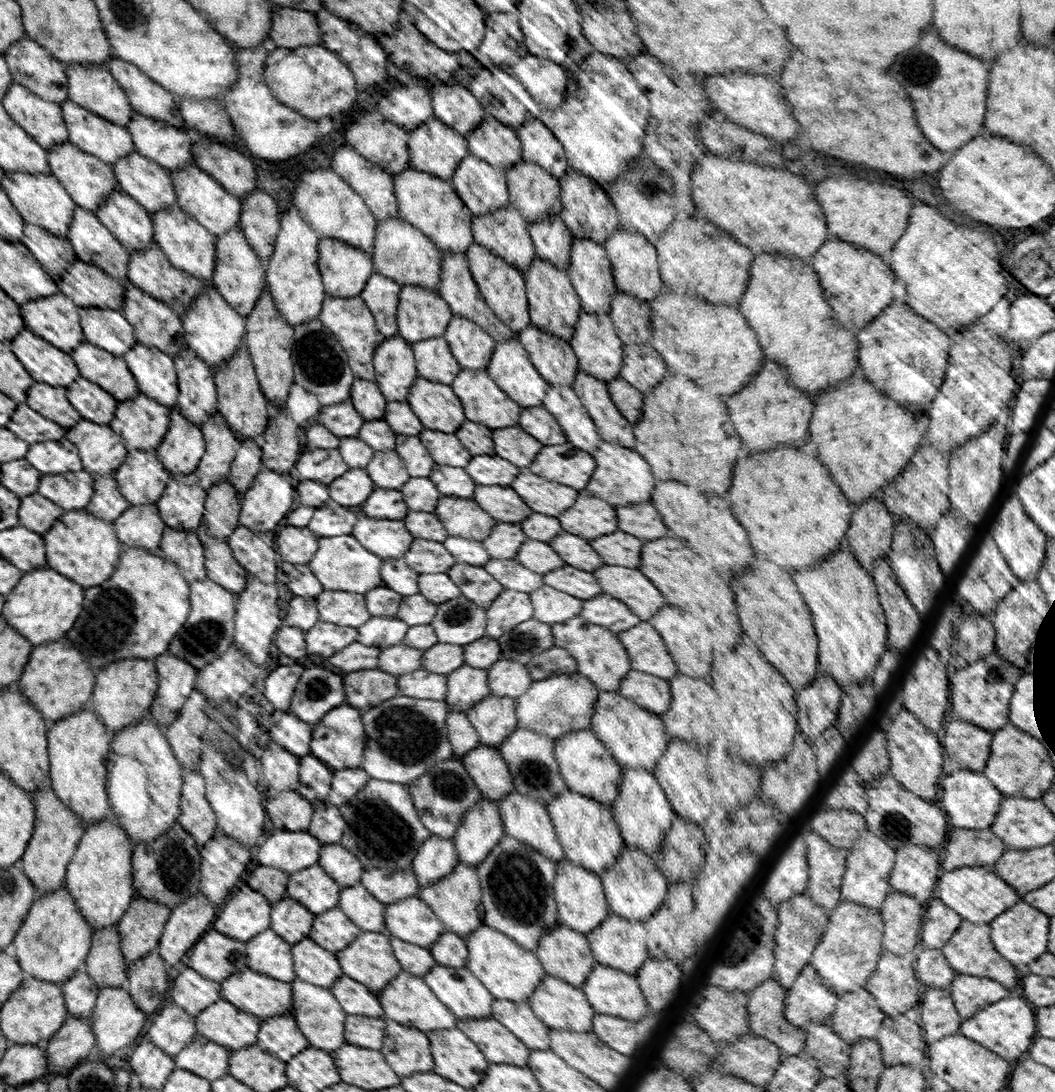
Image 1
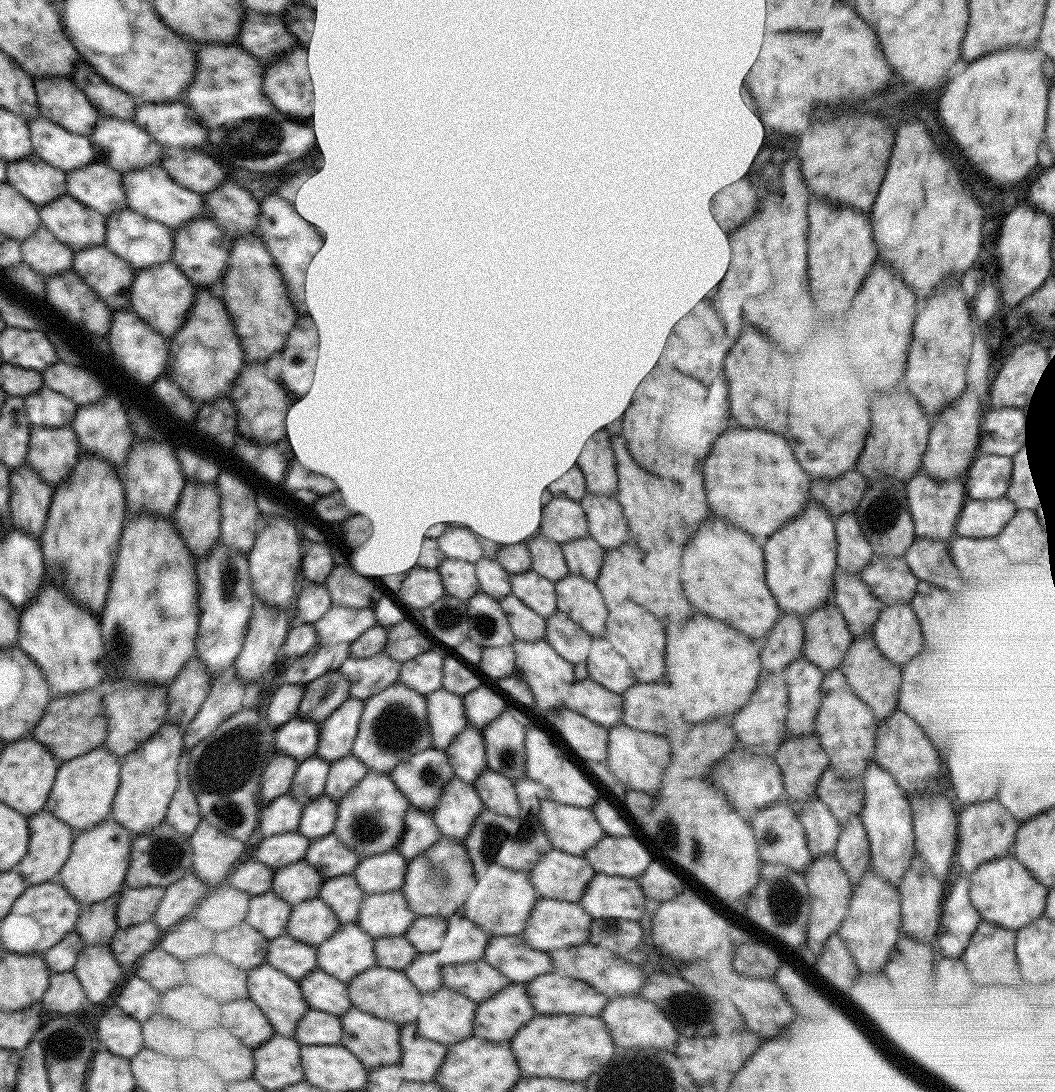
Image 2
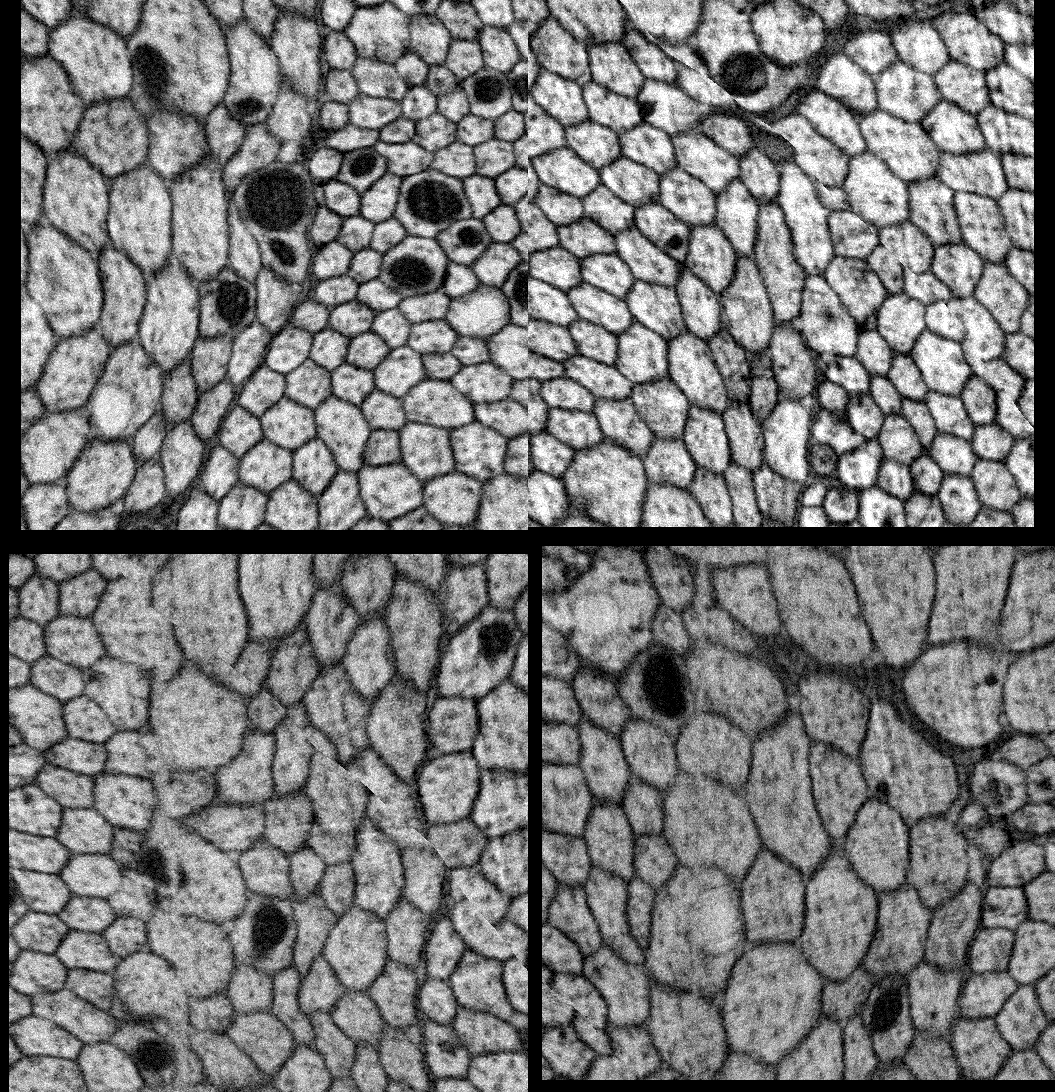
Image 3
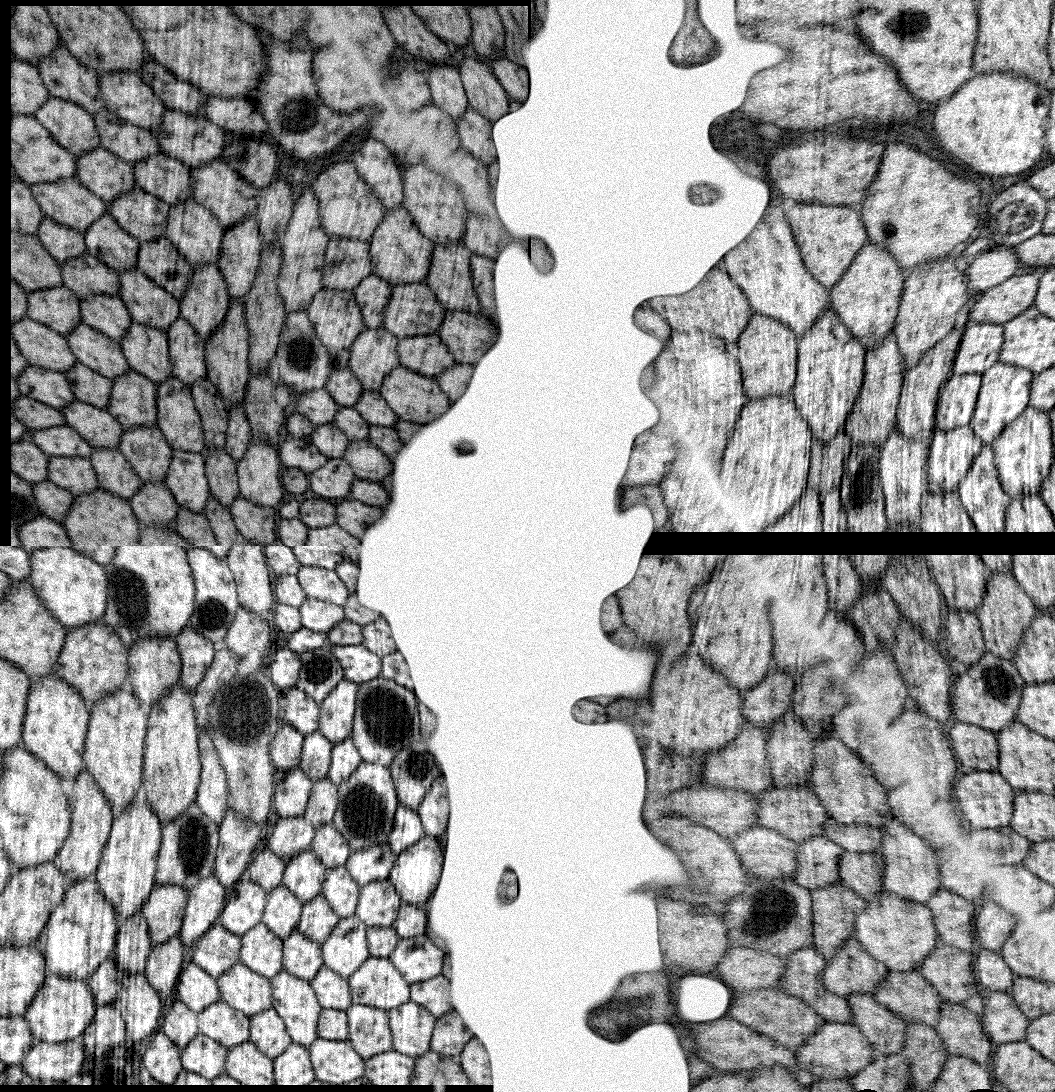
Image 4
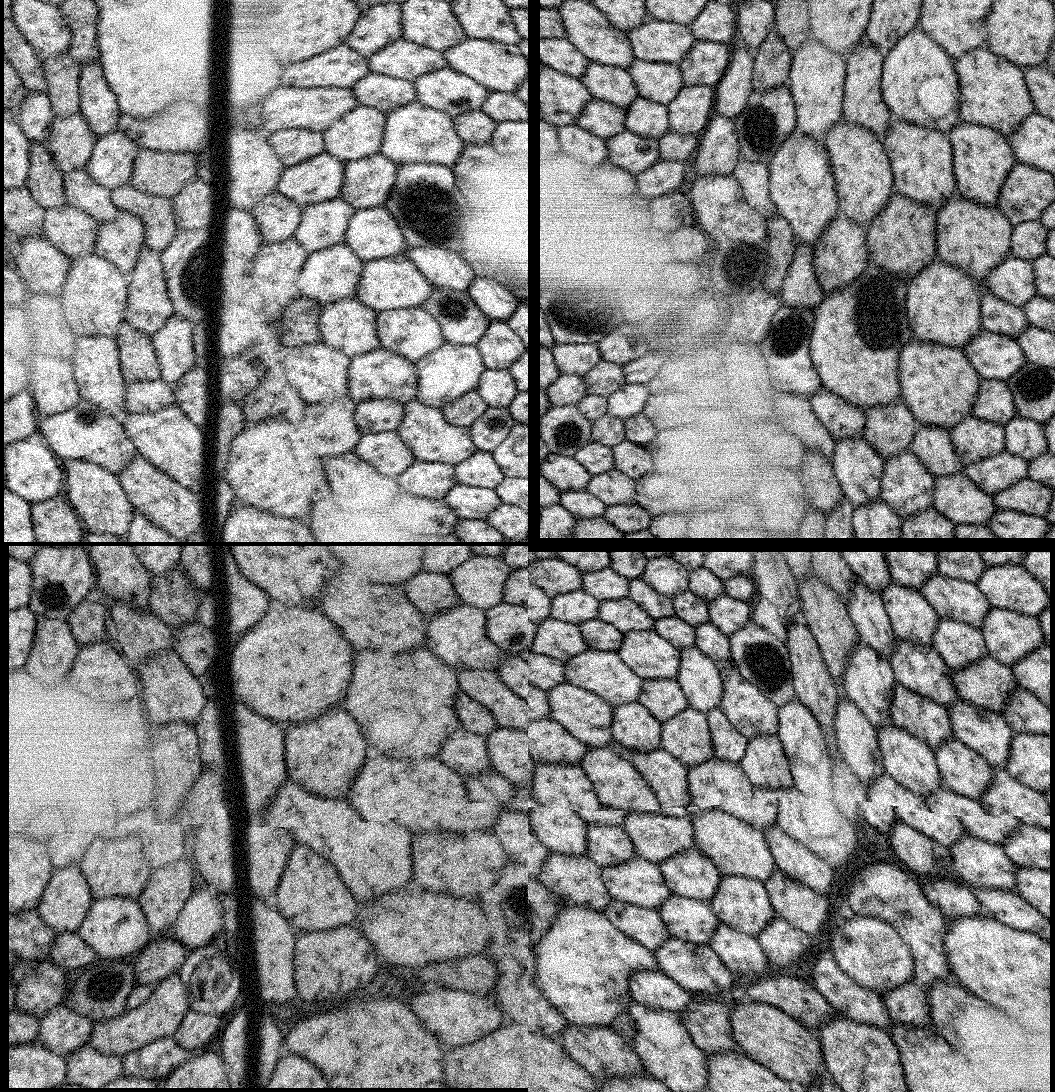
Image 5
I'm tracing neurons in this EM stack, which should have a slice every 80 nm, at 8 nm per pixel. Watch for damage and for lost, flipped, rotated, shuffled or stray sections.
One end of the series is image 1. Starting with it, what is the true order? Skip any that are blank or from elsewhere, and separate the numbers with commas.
1, 5, 4, 3, 2

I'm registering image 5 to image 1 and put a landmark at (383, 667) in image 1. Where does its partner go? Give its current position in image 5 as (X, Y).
(616, 366)

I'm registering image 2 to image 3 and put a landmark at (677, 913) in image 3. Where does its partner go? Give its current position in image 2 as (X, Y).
(649, 412)

